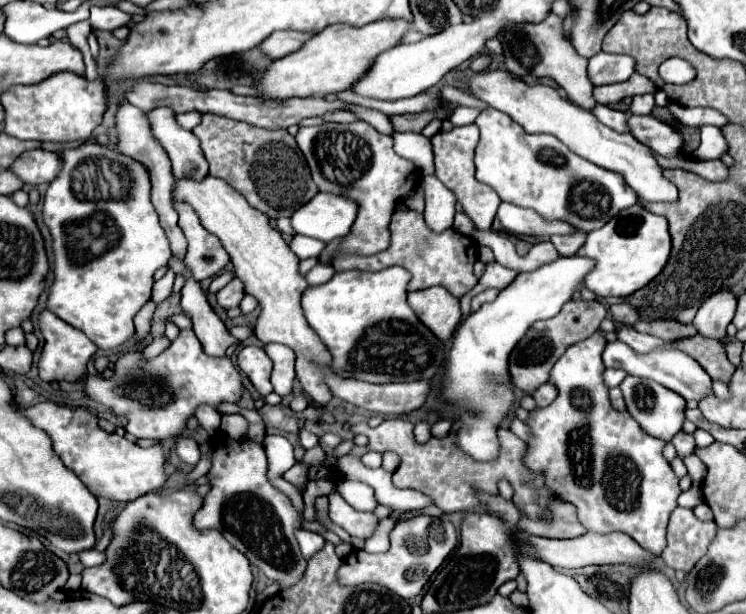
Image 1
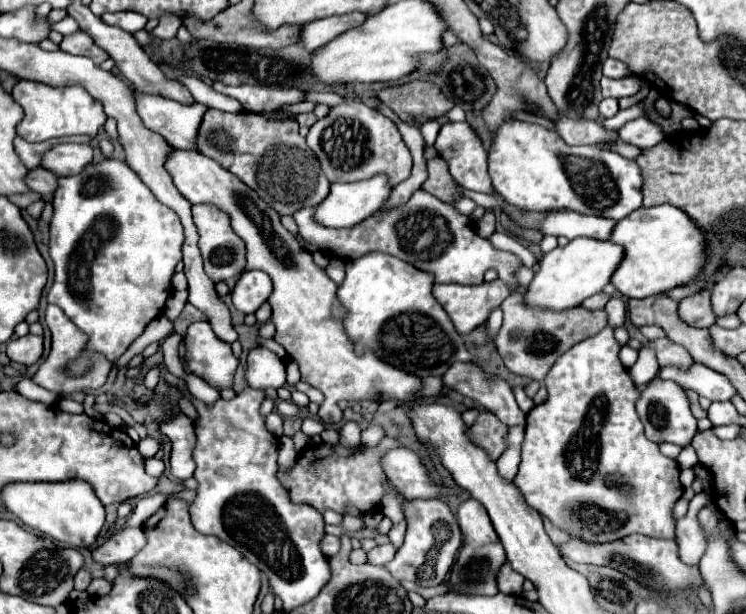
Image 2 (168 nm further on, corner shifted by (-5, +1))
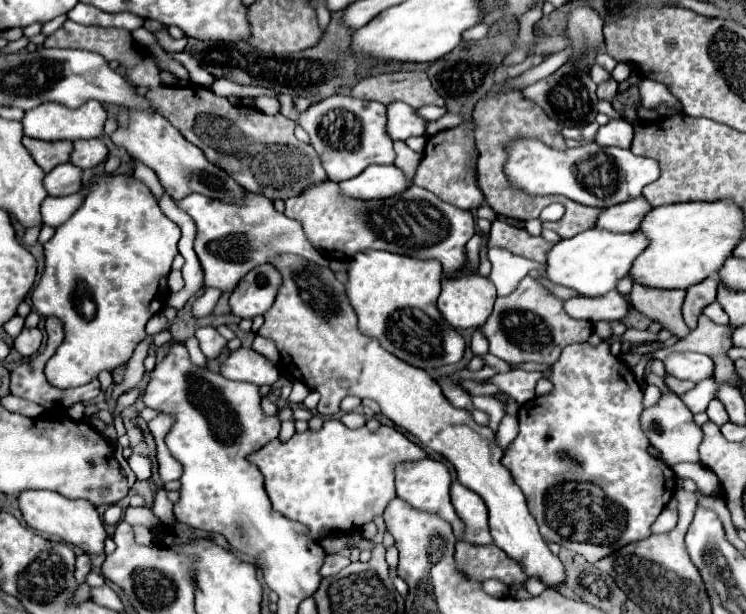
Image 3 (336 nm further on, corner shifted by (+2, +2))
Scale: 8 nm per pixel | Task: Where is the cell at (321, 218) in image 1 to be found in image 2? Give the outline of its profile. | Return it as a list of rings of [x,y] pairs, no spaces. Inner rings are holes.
[[[383,173],[357,183],[333,183],[329,197],[317,207],[315,219],[325,227],[353,227],[361,223],[365,217],[379,211],[385,205],[385,201],[391,197],[391,191],[393,187]]]

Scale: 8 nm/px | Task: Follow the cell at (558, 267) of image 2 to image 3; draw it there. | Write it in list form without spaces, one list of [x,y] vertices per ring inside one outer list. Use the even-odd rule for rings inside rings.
[[[590,228],[582,234],[576,234],[574,238],[560,240],[556,246],[552,246],[546,260],[546,278],[552,284],[566,286],[578,292],[580,296],[606,294],[614,290],[616,282],[628,274],[632,262],[646,248],[646,244],[648,240],[642,236],[642,232],[614,234],[614,232],[602,232],[598,228]]]

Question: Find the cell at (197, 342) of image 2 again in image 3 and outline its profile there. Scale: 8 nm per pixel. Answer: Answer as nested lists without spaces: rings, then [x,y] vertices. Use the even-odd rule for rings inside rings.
[[[212,326],[198,328],[194,336],[198,338],[200,350],[204,352],[204,356],[206,356],[208,360],[214,360],[214,358],[218,358],[218,356],[220,356],[220,354],[222,354],[222,352],[228,348],[228,342],[226,342],[226,338],[222,338],[222,336],[216,332],[216,328],[212,328]]]

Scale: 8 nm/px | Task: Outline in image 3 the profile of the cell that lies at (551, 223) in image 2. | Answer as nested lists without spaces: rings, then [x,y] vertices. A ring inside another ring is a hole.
[[[640,196],[638,200],[630,200],[630,204],[616,204],[614,208],[606,208],[596,218],[596,228],[608,230],[608,232],[634,232],[638,224],[642,222],[642,216],[650,212],[650,204],[646,204],[646,198]]]

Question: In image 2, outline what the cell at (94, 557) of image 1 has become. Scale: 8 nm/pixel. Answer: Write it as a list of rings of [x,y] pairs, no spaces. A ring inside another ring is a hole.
[[[129,527],[119,535],[107,539],[101,547],[93,549],[93,559],[103,565],[115,565],[131,561],[145,547],[143,527]]]

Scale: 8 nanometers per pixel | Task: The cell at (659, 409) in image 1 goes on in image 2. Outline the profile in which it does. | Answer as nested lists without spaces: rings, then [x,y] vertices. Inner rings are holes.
[[[653,379],[647,385],[647,389],[641,393],[641,399],[637,401],[637,413],[645,425],[645,435],[653,443],[669,441],[679,447],[687,447],[697,433],[697,419],[693,417],[693,413],[689,409],[689,399],[675,381]]]

